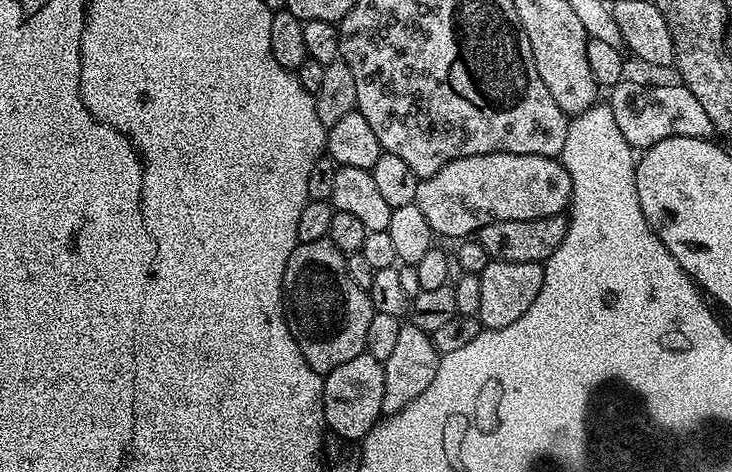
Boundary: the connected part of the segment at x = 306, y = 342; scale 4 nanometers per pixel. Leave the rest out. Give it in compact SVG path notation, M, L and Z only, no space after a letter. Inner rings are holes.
M327 239L313 244L297 243L286 262L282 299L290 334L315 372L327 374L342 366L342 362L365 355L372 303L367 291L360 289L350 276L345 253Z

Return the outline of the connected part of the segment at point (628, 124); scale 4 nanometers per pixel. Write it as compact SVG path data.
M625 78L614 84L609 92L608 105L614 114L614 120L633 149L647 150L670 135L700 139L709 139L715 135L713 122L706 110L684 85L652 87L641 84L637 79Z

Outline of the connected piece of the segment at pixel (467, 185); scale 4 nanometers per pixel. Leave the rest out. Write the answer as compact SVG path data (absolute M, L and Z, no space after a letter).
M491 152L481 156L467 156L452 160L438 174L425 176L416 191L418 210L430 222L433 233L440 236L468 238L479 233L482 226L503 220L537 220L561 215L569 207L572 198L572 179L559 159L534 154L510 154Z

